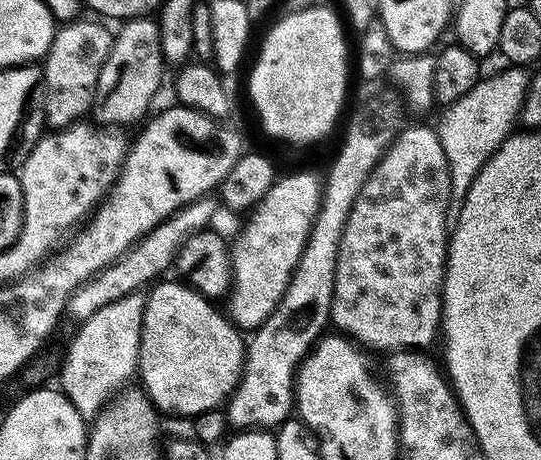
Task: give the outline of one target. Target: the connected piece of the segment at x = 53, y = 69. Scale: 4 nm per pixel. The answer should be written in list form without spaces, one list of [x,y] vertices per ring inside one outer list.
[[[83,20],[69,21],[56,28],[53,43],[41,65],[44,87],[43,120],[52,130],[65,129],[92,112],[95,84],[111,50],[112,30],[98,25],[103,24],[98,20]]]

